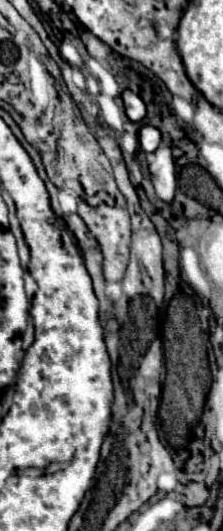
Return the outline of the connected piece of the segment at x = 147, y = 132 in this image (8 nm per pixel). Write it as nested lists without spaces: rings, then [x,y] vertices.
[[[144,124],[140,130],[140,148],[144,152],[154,152],[158,148],[158,144],[160,144],[160,132],[154,126]]]

